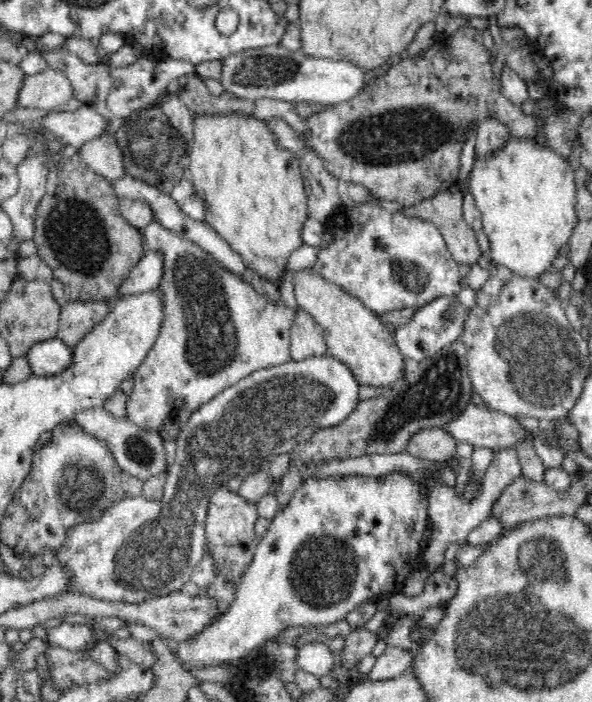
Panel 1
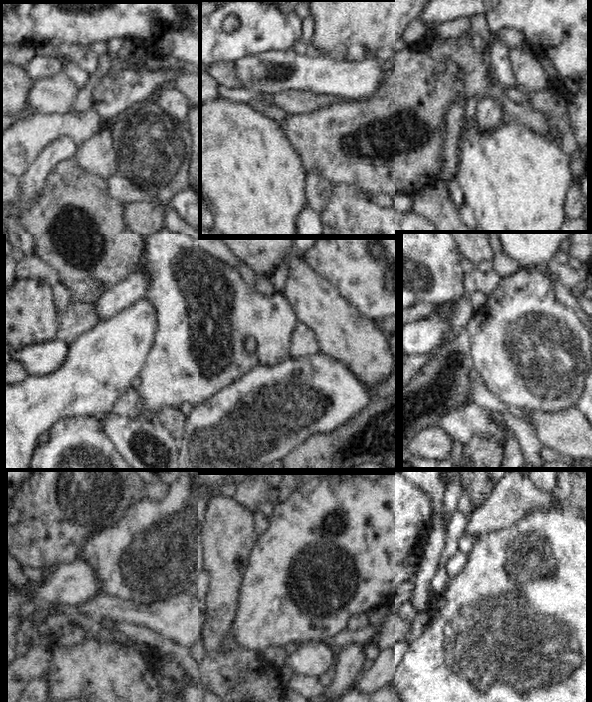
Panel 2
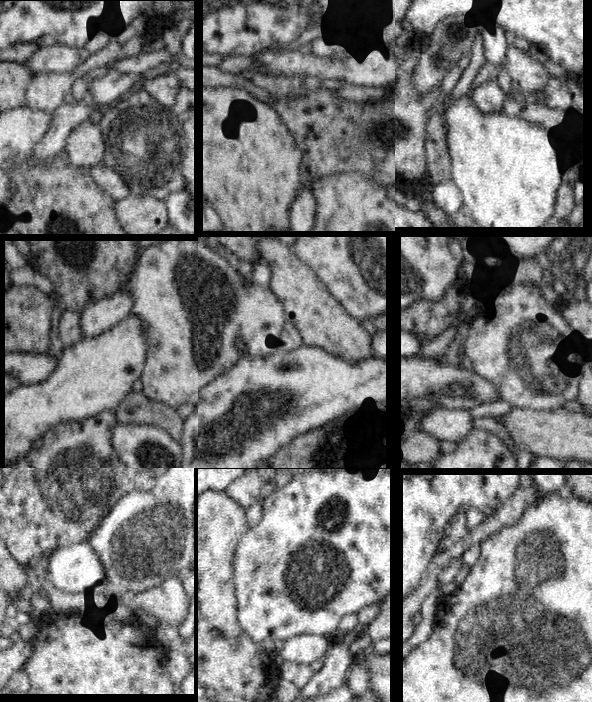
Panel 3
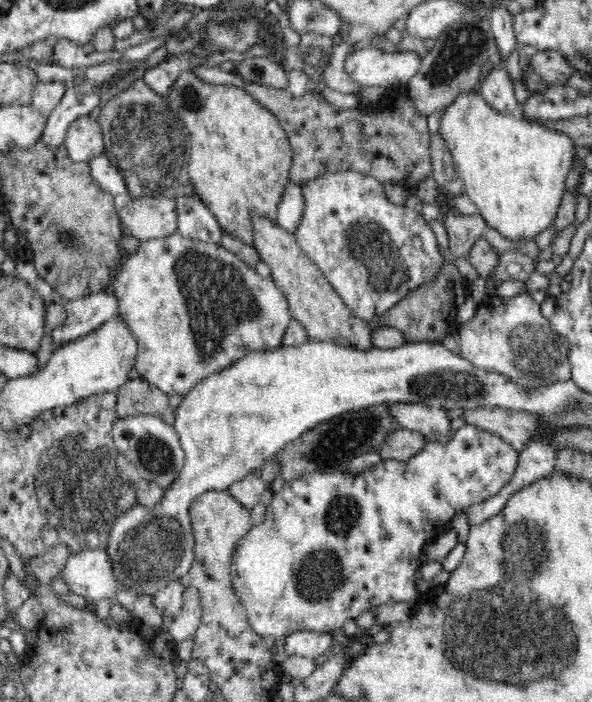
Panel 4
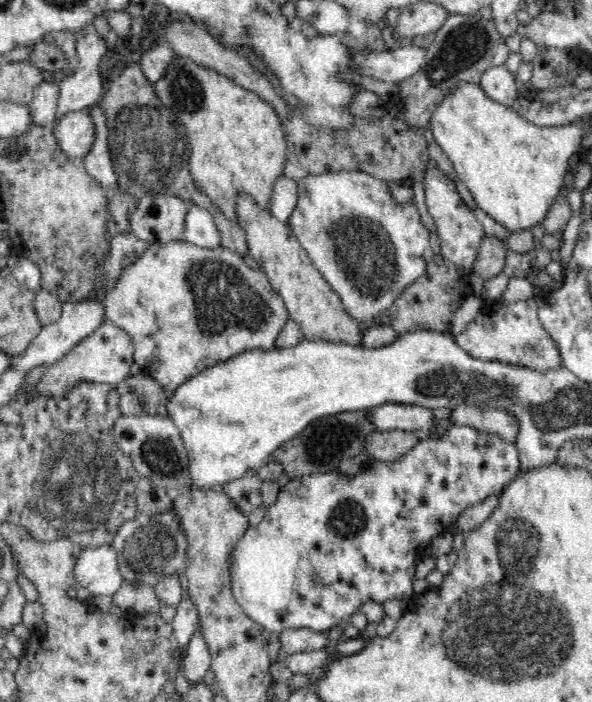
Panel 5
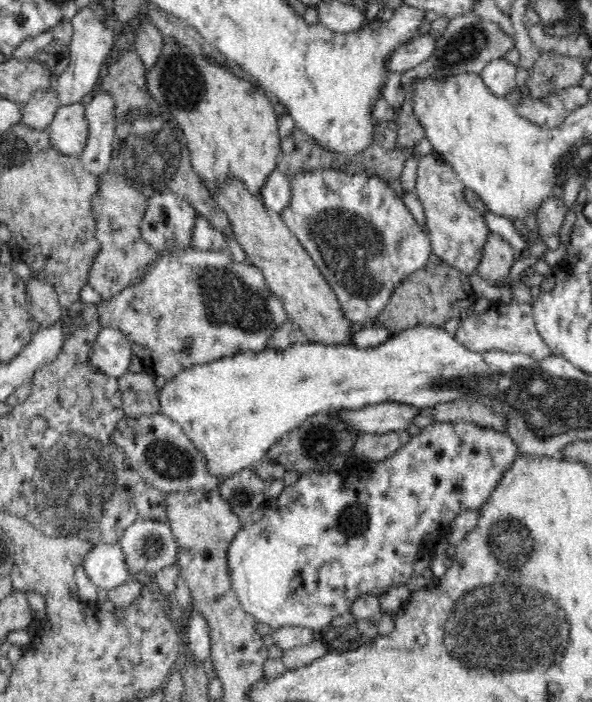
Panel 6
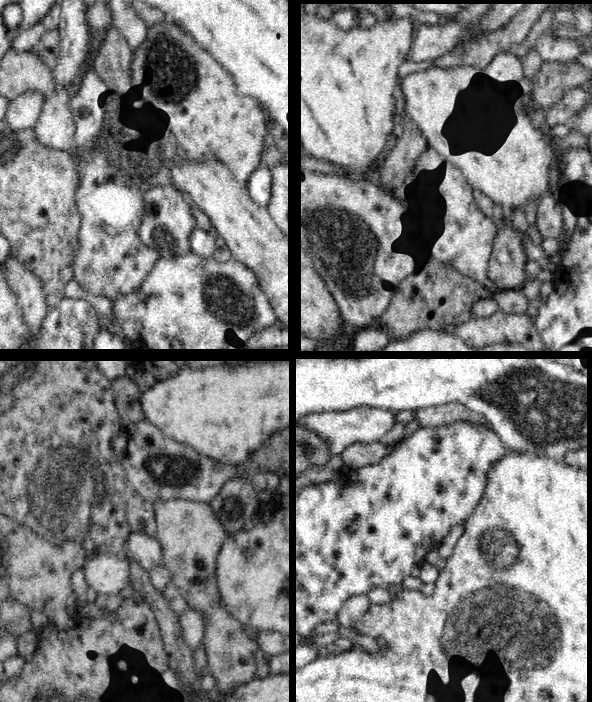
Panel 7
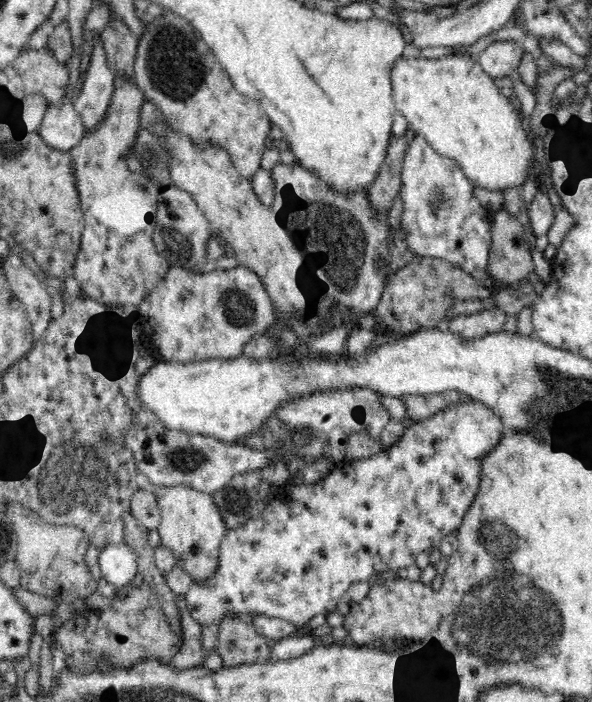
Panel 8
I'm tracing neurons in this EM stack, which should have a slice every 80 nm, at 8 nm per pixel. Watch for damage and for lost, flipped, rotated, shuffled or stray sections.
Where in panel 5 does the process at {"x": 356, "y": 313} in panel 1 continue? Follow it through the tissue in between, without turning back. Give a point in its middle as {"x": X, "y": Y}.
{"x": 311, "y": 302}

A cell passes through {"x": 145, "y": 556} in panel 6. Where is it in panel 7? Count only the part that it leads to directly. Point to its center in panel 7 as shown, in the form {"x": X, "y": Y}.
{"x": 144, "y": 549}

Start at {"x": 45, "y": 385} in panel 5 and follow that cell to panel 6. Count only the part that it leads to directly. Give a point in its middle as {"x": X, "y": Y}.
{"x": 111, "y": 355}

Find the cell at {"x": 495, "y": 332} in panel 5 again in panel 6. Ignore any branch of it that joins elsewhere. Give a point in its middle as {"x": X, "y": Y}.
{"x": 508, "y": 327}

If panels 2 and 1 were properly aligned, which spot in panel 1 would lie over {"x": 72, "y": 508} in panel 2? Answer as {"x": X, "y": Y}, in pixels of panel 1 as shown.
{"x": 64, "y": 505}

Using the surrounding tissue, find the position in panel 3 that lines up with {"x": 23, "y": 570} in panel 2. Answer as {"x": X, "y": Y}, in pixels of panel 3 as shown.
{"x": 11, "y": 559}

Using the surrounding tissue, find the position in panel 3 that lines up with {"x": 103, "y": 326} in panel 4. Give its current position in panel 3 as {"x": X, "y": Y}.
{"x": 108, "y": 333}

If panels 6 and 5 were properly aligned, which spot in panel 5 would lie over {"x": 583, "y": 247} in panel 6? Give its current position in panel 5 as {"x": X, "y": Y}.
{"x": 583, "y": 247}

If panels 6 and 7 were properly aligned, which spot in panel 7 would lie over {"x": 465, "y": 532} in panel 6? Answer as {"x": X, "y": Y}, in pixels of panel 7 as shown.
{"x": 460, "y": 540}

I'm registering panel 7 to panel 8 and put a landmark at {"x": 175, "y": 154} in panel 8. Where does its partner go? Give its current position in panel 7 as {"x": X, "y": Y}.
{"x": 166, "y": 151}

